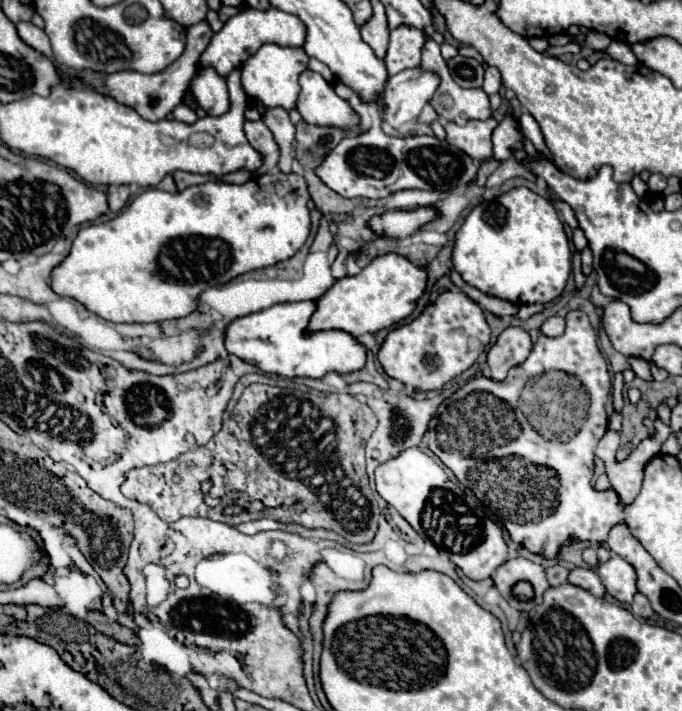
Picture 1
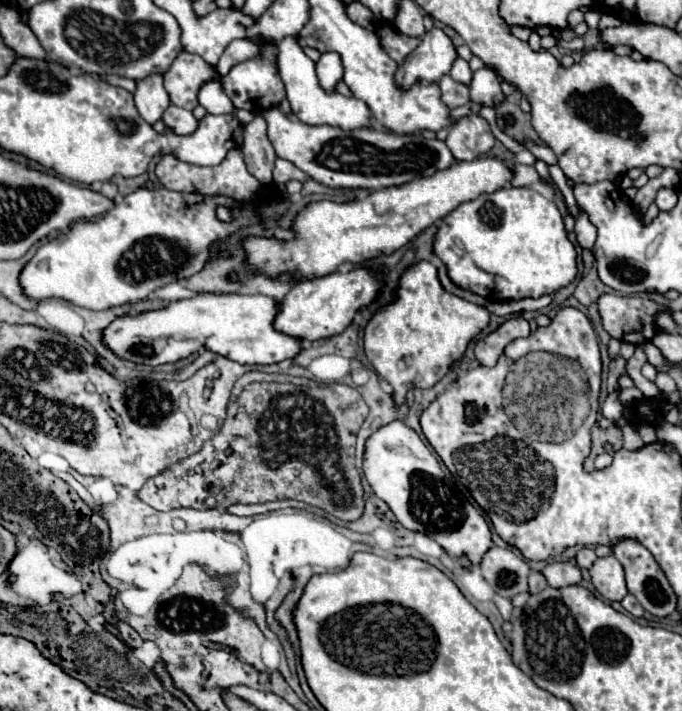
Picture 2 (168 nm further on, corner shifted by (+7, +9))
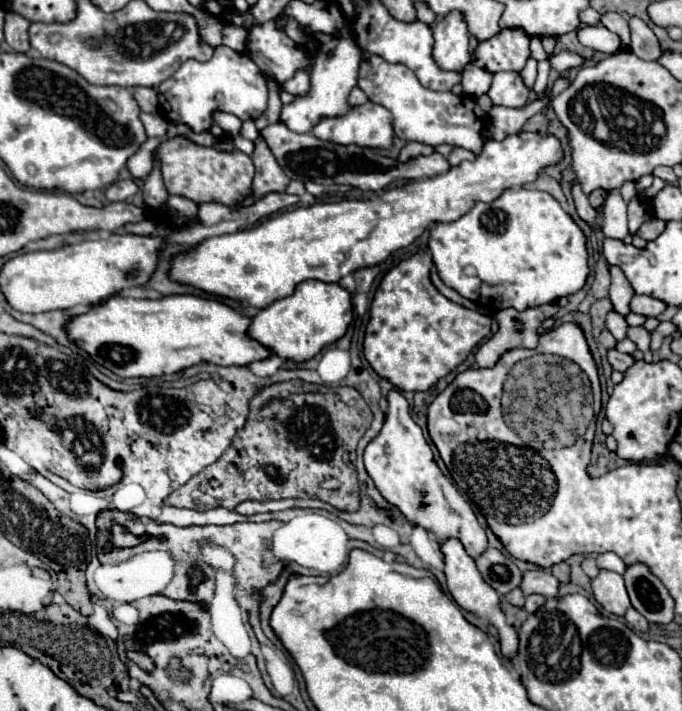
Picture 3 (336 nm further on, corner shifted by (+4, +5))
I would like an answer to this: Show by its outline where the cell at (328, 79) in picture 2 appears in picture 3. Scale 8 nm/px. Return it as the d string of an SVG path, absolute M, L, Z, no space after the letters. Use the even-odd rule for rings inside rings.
M351 37L341 39L331 55L319 51L315 55L315 65L313 65L313 71L311 71L311 89L305 95L295 97L293 103L283 105L281 121L287 127L293 127L293 131L309 133L321 119L347 115L351 111L347 97L349 97L351 89L357 85L359 63L361 63L361 49L355 45L355 41Z

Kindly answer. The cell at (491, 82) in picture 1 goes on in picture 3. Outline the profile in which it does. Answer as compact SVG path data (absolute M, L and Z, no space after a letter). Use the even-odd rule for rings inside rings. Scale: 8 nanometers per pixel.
M515 71L495 73L489 89L489 97L493 105L501 107L525 107L529 97L529 87L523 83L521 75Z

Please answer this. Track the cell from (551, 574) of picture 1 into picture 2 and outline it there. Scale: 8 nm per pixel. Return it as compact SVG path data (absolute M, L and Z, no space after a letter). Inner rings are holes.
M532 571L528 583L530 583L530 593L538 593L538 591L542 591L542 589L548 587L546 577L544 577L540 571Z

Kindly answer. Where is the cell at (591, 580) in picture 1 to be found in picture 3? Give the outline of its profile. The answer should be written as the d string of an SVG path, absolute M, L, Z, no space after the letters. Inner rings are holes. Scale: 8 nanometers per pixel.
M543 569L525 571L521 579L521 591L525 595L539 593L543 597L555 597L559 591L559 581L549 571L543 571Z

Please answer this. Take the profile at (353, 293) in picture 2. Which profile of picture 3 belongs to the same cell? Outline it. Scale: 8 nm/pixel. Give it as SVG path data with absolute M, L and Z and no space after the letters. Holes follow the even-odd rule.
M303 281L295 287L293 295L277 299L251 319L249 337L257 339L257 343L277 357L303 363L345 335L353 319L351 307L351 295L337 283Z

